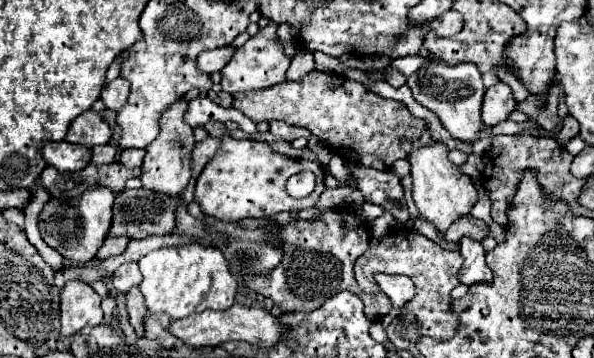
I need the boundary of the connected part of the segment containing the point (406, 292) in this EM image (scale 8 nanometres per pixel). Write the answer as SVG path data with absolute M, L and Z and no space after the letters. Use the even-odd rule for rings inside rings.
M374 273L376 283L380 285L380 289L390 297L392 301L392 311L390 315L396 317L402 307L416 295L416 287L412 283L410 277L406 275L388 275L388 273Z

